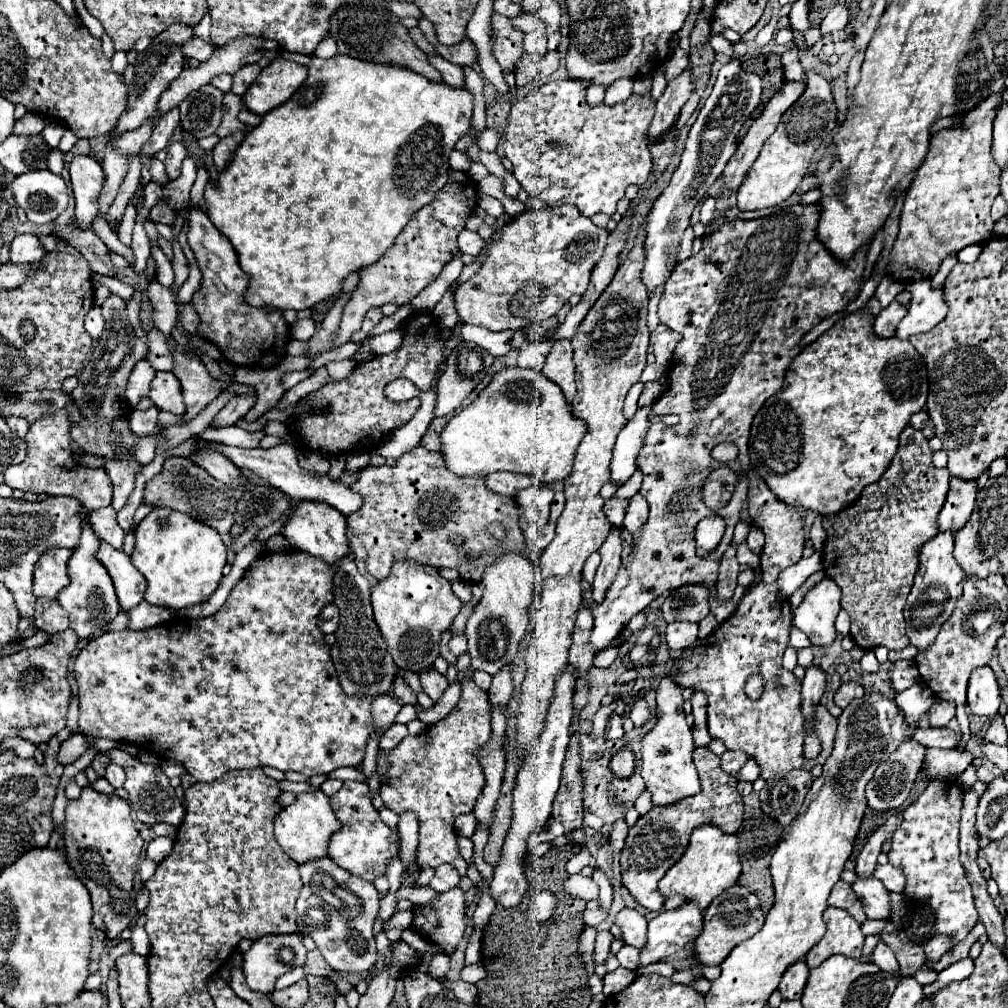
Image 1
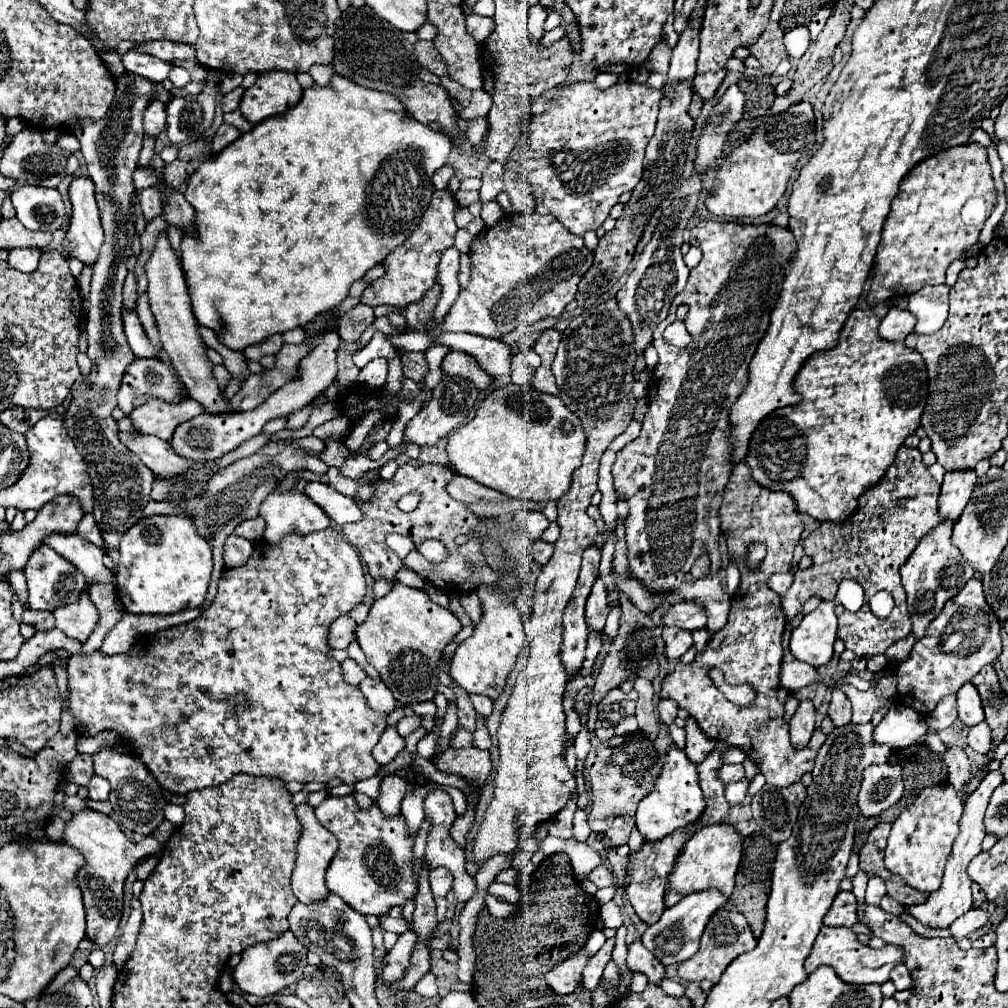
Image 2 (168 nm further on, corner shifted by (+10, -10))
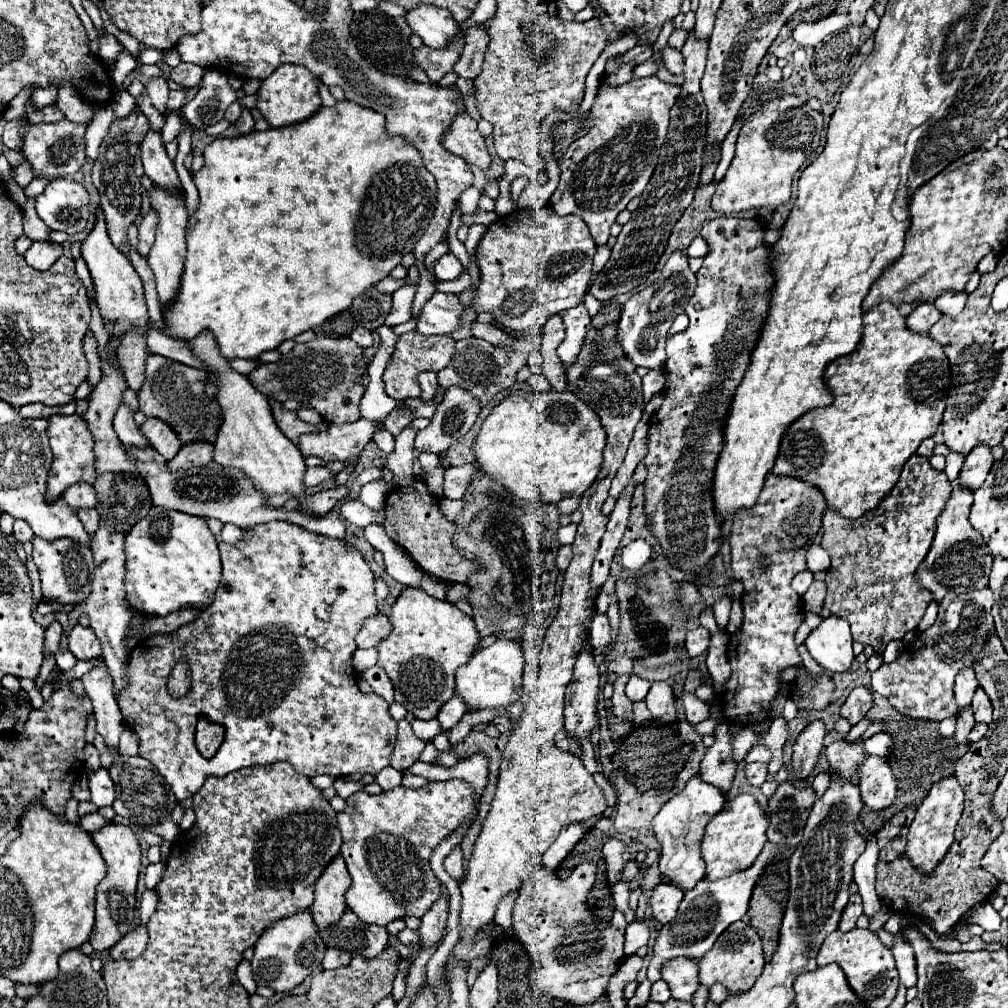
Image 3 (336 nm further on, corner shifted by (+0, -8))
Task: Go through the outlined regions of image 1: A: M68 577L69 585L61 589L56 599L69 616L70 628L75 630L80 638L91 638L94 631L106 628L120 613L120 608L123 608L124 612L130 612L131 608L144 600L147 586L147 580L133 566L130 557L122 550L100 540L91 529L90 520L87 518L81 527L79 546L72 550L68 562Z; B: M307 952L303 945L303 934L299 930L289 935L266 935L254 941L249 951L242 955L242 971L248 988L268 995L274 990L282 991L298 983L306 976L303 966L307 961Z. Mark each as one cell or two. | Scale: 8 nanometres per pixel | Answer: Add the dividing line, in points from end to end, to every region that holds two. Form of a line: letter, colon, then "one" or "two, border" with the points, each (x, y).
A: two, border (100, 540), (96, 557), (112, 581), (120, 607)
B: two, border (302, 967), (294, 966), (285, 972), (275, 982), (275, 989)

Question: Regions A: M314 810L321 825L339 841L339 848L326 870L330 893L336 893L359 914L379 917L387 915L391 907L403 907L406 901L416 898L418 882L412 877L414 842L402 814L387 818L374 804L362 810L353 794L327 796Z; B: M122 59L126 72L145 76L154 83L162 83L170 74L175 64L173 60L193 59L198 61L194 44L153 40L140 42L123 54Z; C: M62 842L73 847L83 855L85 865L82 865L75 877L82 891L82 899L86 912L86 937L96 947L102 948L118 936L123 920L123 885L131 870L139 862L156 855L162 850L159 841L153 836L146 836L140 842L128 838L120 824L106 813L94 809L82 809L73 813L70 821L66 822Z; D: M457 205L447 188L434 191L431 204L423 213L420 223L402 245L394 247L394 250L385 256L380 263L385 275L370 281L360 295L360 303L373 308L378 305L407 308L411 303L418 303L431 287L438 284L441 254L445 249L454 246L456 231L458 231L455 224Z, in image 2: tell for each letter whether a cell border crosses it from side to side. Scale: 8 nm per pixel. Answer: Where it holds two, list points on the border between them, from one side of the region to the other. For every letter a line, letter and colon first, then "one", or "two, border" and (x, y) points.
A: one
B: two, border (133, 50), (149, 53), (171, 62)
C: one
D: one

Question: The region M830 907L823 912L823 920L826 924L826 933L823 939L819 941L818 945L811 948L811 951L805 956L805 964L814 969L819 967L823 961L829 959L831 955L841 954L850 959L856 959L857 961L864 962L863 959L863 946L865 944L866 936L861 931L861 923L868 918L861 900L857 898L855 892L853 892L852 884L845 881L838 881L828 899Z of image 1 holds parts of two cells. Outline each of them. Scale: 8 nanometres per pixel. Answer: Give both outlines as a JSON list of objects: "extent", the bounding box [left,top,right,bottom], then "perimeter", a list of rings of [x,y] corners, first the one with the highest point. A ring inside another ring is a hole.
[{"extent":[828,881,868,924],"perimeter":[[[838,881],[828,899],[830,907],[838,907],[844,909],[853,917],[859,924],[864,923],[868,918],[861,900],[857,898],[855,892],[853,892],[852,884],[845,881]]]},{"extent":[805,907,866,969],"perimeter":[[[829,907],[823,912],[826,933],[818,945],[811,948],[805,956],[805,964],[814,969],[831,955],[841,954],[850,959],[864,962],[863,946],[866,936],[861,925],[847,911],[838,907]]]}]

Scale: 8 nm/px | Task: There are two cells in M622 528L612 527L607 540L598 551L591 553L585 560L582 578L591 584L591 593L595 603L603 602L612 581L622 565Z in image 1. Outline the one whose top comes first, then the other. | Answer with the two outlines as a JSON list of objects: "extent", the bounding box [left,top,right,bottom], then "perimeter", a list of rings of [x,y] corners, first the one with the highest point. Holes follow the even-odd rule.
[{"extent":[591,527,622,603],"perimeter":[[[612,527],[607,540],[599,548],[601,563],[591,584],[591,593],[595,603],[603,602],[612,581],[622,565],[622,528]]]},{"extent":[582,550,601,584],"perimeter":[[[599,550],[591,553],[591,556],[589,556],[589,558],[585,560],[582,571],[582,578],[587,581],[587,583],[592,584],[600,563],[601,555],[599,553]]]}]

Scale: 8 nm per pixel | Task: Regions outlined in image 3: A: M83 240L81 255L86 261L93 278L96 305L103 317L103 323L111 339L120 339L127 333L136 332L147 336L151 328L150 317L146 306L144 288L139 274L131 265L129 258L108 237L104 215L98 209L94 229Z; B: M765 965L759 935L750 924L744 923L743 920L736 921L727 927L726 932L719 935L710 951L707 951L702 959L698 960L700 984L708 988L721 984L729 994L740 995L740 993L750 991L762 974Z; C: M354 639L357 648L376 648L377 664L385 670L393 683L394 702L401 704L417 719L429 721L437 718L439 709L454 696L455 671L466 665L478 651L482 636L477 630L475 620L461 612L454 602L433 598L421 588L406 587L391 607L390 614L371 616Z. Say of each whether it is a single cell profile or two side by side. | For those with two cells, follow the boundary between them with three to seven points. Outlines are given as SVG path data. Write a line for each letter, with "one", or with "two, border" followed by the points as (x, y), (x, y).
A: one
B: one
C: two, border (388, 616), (391, 623), (391, 631), (376, 647)

